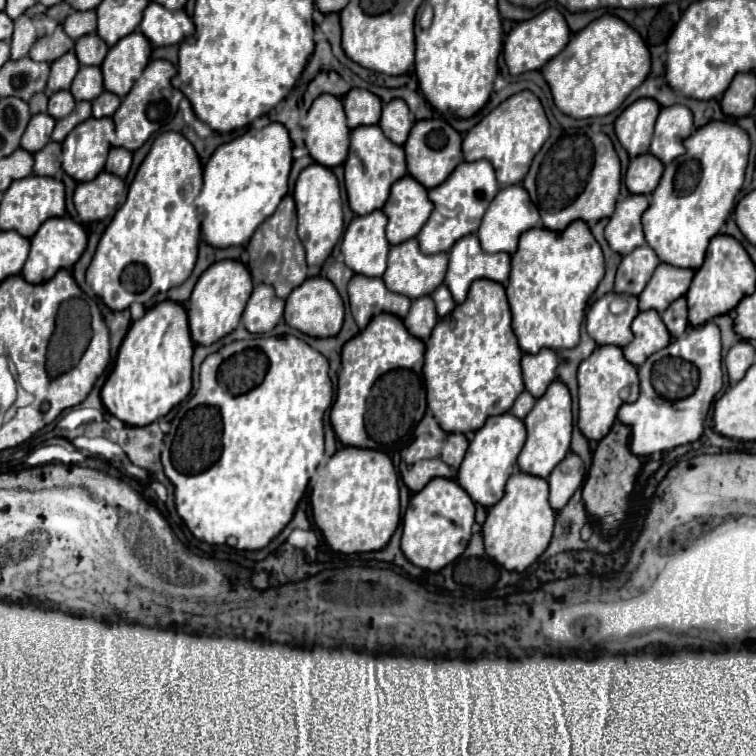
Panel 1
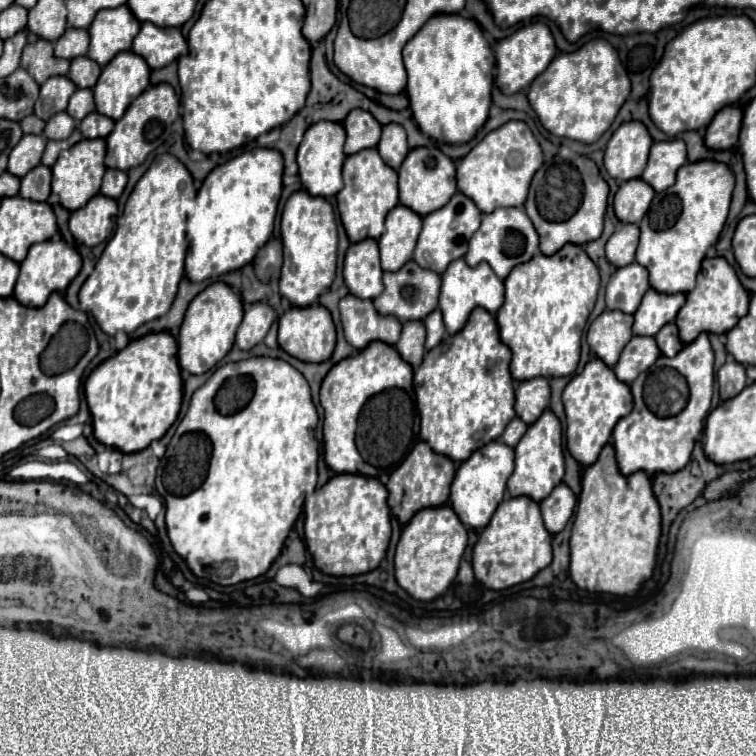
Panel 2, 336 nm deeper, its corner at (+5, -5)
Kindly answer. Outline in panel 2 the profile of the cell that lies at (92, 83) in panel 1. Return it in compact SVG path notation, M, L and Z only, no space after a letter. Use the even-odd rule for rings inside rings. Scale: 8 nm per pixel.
M77 89L67 105L67 113L75 119L81 121L85 119L89 113L95 111L95 101L93 101L93 91L91 89Z

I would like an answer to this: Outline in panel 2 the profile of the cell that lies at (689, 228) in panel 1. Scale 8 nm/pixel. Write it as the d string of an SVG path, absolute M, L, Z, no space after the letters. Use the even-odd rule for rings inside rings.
M699 161L699 163L685 163L677 173L677 181L663 193L655 195L647 215L639 223L641 239L637 247L637 263L649 271L649 285L657 293L667 293L667 295L689 293L695 287L695 277L701 269L701 261L707 255L707 249L717 243L719 233L725 225L733 187L735 187L735 177L727 165L715 161Z

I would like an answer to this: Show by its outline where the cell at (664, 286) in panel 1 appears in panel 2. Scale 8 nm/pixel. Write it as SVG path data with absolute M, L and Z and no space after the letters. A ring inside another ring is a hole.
M649 289L635 311L635 323L633 323L633 333L635 335L655 335L663 325L671 323L679 309L685 303L683 293L675 295L663 295L657 293L655 289Z

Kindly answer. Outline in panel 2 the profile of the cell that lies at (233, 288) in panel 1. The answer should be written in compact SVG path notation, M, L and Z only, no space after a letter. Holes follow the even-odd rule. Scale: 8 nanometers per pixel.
M213 283L189 305L179 333L179 365L193 375L213 369L233 347L235 331L243 319L241 297L225 283Z

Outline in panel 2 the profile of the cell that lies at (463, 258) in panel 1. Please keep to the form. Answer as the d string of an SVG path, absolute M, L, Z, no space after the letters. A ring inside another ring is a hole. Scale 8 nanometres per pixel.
M465 259L453 261L447 271L441 275L441 295L439 295L439 309L443 313L443 323L451 335L459 333L463 325L467 323L471 311L475 307L487 309L491 315L499 311L503 305L503 281L493 273L493 269L487 263L479 263L477 267L469 267Z

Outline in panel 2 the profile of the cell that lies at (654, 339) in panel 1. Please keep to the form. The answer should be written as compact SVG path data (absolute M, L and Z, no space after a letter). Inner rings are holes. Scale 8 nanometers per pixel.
M635 335L623 349L619 363L613 367L615 375L623 383L633 383L637 375L649 369L659 357L659 347L655 345L653 337L639 337Z

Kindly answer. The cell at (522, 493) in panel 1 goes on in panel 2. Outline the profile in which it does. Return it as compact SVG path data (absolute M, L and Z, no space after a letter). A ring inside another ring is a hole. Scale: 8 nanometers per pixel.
M529 497L505 499L473 547L475 579L487 589L501 591L529 581L551 563L551 533L543 525L539 505Z

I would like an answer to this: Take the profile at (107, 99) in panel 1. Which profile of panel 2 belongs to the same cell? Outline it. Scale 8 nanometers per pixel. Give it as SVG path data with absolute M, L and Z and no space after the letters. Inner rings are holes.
M89 113L81 123L79 123L79 131L85 139L105 139L111 129L113 129L115 121L111 121L109 117L103 117L101 113Z

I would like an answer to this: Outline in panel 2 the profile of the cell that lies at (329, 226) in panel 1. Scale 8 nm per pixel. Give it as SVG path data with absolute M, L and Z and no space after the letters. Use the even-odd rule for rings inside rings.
M307 191L293 193L281 215L283 265L279 277L279 295L293 307L309 307L331 287L337 261L337 225L333 207L323 197L311 197Z

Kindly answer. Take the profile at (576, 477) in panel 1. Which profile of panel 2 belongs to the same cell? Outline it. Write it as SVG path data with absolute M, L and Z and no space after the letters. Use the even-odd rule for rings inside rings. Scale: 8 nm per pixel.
M563 483L559 485L559 489L555 489L555 493L551 493L551 497L547 497L547 501L541 501L539 507L541 507L543 521L545 521L545 529L555 535L563 531L563 527L571 519L573 509L575 509L575 495Z

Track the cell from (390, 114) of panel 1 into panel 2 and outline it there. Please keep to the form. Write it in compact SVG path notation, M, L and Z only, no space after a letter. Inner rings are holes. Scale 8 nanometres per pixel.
M389 123L383 127L383 135L381 135L381 141L377 145L377 151L379 155L383 157L383 161L391 167L391 169L399 169L403 159L407 157L409 153L409 145L407 145L407 135L405 135L405 129L401 125L395 125L395 123Z

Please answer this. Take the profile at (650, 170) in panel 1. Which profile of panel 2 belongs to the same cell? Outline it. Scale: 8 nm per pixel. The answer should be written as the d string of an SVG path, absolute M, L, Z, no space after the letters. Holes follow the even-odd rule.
M643 179L625 181L615 193L613 209L619 221L623 223L639 223L647 213L655 191Z

